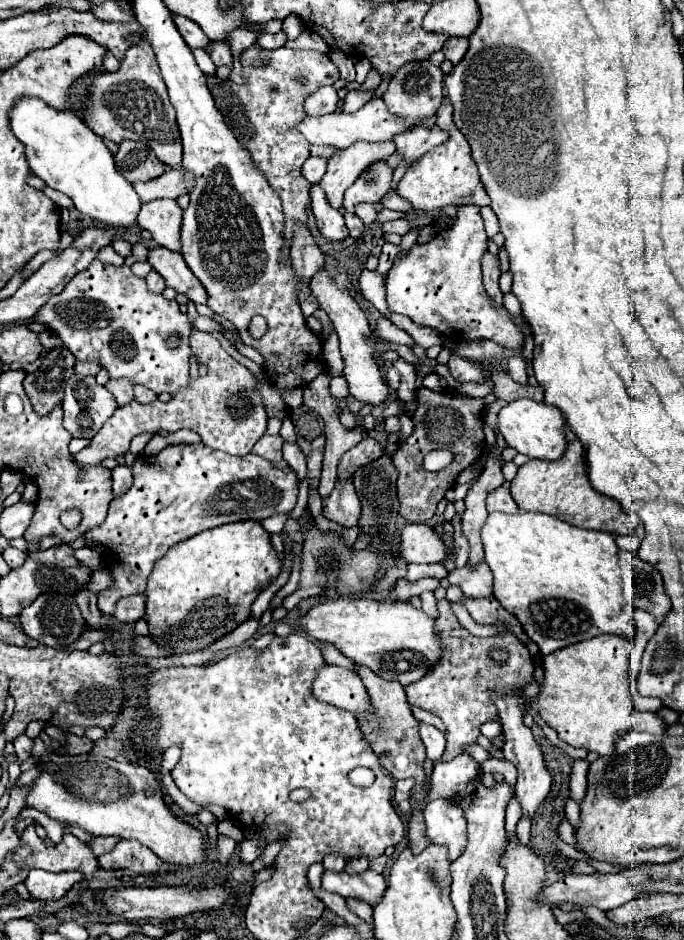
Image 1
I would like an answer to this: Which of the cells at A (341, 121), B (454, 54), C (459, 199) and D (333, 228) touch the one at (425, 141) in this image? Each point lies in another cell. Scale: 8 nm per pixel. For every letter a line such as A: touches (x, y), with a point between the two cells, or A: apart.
A: touches (402, 133)
B: apart
C: touches (436, 145)
D: apart

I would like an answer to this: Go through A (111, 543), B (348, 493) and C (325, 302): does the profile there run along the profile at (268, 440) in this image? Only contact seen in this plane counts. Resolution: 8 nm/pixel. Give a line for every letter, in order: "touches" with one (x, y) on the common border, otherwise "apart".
A: touches (265, 458)
B: apart
C: apart

